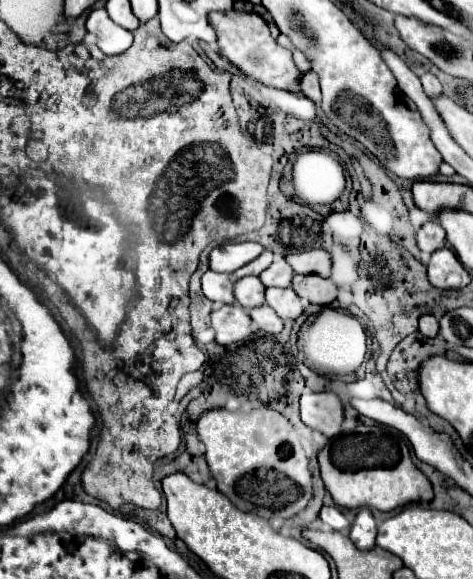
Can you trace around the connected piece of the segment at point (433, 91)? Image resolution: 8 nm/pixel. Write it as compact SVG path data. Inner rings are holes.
M424 74L420 80L422 80L422 86L424 86L428 96L436 98L438 94L442 94L442 86L440 86L440 82L438 82L438 78L434 74Z

